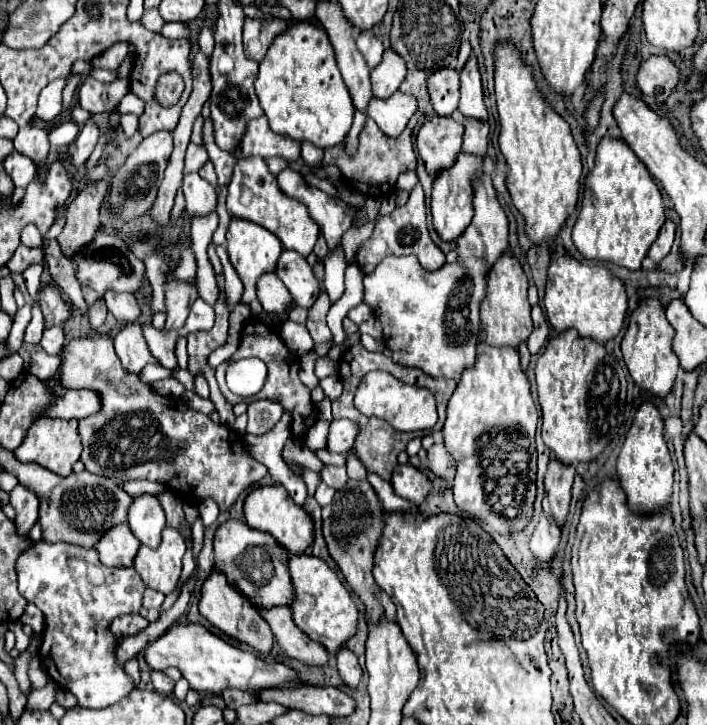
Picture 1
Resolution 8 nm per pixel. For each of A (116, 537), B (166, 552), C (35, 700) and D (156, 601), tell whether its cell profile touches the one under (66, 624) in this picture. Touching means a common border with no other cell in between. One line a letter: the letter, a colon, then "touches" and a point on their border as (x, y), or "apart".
A: touches (108, 565)
B: touches (140, 577)
C: touches (54, 681)
D: touches (142, 597)

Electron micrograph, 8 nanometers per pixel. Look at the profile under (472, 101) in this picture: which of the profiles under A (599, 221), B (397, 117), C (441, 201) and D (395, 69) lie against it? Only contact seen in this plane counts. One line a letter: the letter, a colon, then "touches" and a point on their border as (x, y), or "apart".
A: apart
B: apart
C: apart
D: apart

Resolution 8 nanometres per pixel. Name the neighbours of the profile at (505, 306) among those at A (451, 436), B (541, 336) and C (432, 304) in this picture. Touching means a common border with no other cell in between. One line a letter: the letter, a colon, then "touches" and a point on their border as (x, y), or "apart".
A: touches (499, 345)
B: touches (532, 323)
C: touches (485, 292)

